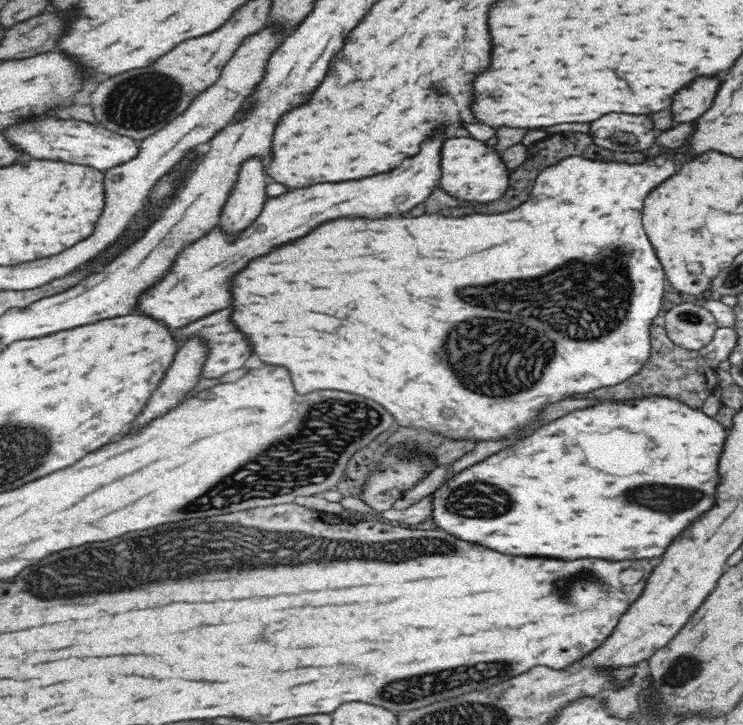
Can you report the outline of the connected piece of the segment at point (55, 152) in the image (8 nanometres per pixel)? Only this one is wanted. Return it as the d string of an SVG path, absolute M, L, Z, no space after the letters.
M38 118L28 120L18 126L2 130L2 134L12 142L14 148L26 152L32 158L48 158L48 160L66 160L72 164L92 166L96 170L109 170L125 164L138 156L139 147L132 137L112 132L100 124L95 125L80 120L54 120L54 118Z

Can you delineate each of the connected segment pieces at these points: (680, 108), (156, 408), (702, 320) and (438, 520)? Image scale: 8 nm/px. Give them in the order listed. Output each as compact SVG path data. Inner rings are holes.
M696 78L684 86L672 102L672 114L676 122L692 122L700 118L710 106L718 92L720 78Z
M192 338L184 346L180 346L160 388L152 394L148 406L142 410L140 418L136 417L134 426L127 432L144 428L150 419L166 414L170 408L180 404L180 400L186 399L184 394L190 388L194 388L196 382L200 380L200 368L204 360L206 360L206 348L198 338Z
M685 299L683 303L674 305L664 313L665 331L668 333L669 339L682 349L698 351L712 340L717 329L714 315L703 306L692 303L691 299Z
M644 397L644 400L636 402L606 402L598 406L590 406L584 410L574 410L538 430L534 430L530 436L522 438L520 442L514 442L506 450L500 450L498 454L488 456L486 460L465 468L451 476L443 482L438 489L433 492L432 522L460 538L472 544L486 546L490 550L502 552L502 554L514 554L514 556L546 556L546 558L560 558L560 560L578 560L578 558L606 558L606 560L626 560L632 558L654 558L664 554L668 544L700 514L704 514L708 508L714 504L714 490L720 482L718 476L718 458L722 454L726 440L726 428L716 422L714 418L708 418L700 410L692 410L687 404L672 399L670 397Z

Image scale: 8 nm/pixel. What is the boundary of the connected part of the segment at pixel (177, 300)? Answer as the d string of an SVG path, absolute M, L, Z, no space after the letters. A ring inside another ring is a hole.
M436 132L432 138L428 138L422 146L420 146L420 154L404 160L404 164L396 170L390 170L390 174L376 174L374 180L372 178L364 178L364 180L356 180L356 182L340 182L340 184L318 184L318 186L310 186L310 188L302 188L302 190L292 190L286 192L282 196L270 197L263 204L264 210L261 210L258 218L244 229L240 231L238 236L228 235L220 224L212 227L202 238L196 239L192 244L185 246L185 249L178 254L176 260L172 263L171 269L161 278L158 279L150 288L144 291L137 300L138 314L146 314L162 324L166 324L170 330L172 328L182 328L188 326L190 322L204 318L216 310L228 308L230 306L230 284L228 278L234 276L236 272L240 272L252 258L270 252L270 248L282 246L284 242L302 238L304 234L308 234L310 230L314 230L316 226L320 226L326 220L332 218L342 218L342 216L366 216L366 218L380 218L380 216L394 216L400 212L408 212L420 204L430 193L439 185L441 174L440 150L442 150L442 142L446 140L446 132Z

